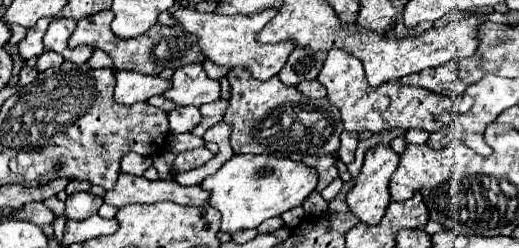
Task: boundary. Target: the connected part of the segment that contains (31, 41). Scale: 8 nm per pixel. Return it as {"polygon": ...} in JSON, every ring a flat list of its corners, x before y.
{"polygon":[[43,19,43,21,37,21,35,27,31,27,25,35,23,41,19,41,19,55,23,57,23,61,31,59,31,57,39,57,45,47,43,47,43,35,47,31,47,25,49,25,51,19]]}

